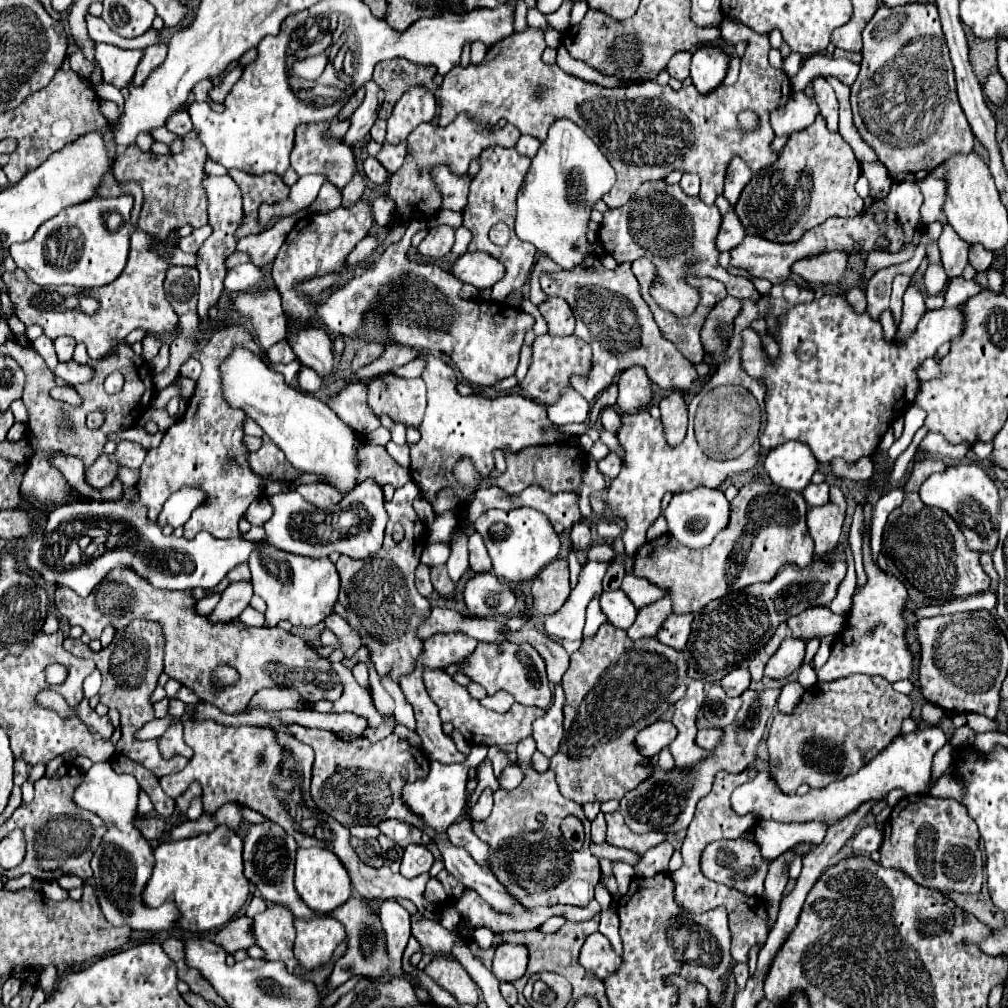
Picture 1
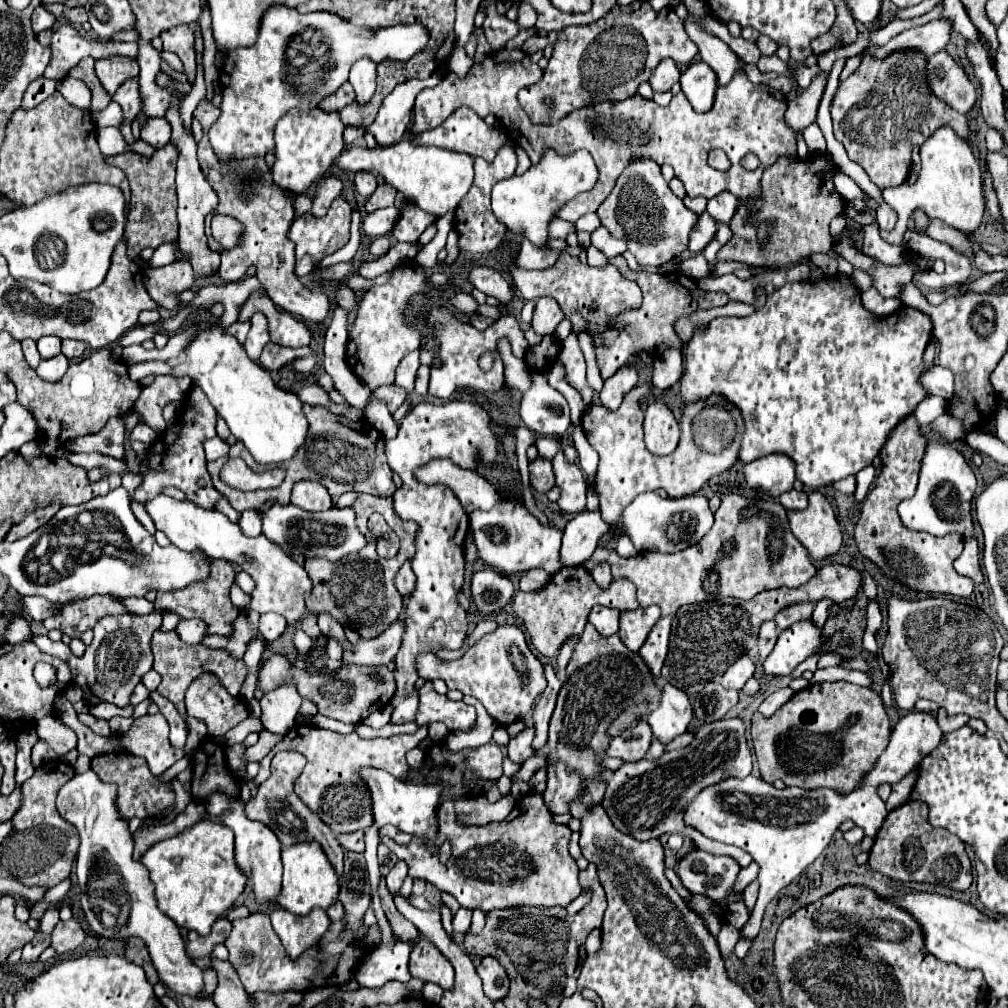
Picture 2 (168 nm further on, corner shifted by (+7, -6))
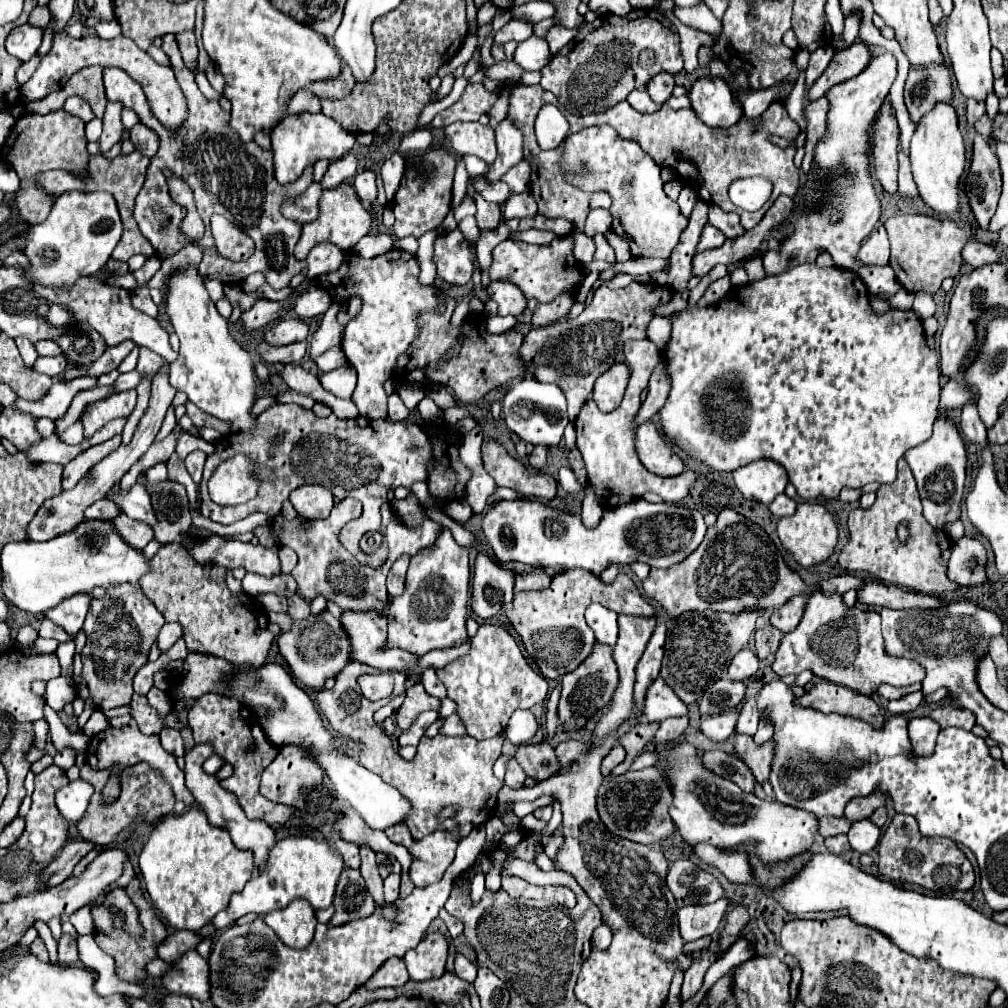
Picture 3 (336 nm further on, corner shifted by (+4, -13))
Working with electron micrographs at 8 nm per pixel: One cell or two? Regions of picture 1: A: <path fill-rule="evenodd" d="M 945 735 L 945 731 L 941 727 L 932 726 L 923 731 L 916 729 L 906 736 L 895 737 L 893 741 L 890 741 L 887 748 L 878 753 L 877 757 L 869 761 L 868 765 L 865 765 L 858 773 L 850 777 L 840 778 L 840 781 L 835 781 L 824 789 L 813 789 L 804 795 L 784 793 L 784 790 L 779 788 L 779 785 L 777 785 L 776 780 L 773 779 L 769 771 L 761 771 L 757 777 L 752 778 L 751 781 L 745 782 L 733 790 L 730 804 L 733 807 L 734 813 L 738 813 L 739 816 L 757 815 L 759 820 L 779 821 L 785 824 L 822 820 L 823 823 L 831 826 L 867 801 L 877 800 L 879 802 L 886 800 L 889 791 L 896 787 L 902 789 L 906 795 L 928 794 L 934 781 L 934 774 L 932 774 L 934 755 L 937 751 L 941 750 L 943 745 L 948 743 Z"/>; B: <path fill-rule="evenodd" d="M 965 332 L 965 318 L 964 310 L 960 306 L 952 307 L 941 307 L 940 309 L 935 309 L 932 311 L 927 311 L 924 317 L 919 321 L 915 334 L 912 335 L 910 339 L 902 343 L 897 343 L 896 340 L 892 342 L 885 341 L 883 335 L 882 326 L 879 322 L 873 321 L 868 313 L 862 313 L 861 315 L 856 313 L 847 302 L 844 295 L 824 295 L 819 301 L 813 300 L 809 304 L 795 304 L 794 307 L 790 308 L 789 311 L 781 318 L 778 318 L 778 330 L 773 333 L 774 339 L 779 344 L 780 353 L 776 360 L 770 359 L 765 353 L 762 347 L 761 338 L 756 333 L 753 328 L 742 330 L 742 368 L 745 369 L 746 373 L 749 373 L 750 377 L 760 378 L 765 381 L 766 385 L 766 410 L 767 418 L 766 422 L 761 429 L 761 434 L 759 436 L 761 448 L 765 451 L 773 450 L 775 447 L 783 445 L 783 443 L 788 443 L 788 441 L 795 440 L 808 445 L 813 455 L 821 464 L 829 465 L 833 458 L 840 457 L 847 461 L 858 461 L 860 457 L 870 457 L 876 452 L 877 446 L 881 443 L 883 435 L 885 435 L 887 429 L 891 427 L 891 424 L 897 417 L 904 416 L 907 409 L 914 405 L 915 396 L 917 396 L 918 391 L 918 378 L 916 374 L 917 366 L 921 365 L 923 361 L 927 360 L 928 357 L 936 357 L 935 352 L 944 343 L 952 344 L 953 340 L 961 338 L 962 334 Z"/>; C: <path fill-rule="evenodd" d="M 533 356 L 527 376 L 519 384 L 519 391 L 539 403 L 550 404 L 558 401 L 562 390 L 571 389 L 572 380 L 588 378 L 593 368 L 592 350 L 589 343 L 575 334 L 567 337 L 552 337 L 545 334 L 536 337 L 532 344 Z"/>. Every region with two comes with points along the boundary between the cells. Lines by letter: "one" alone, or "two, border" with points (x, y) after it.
A: one
B: one
C: one

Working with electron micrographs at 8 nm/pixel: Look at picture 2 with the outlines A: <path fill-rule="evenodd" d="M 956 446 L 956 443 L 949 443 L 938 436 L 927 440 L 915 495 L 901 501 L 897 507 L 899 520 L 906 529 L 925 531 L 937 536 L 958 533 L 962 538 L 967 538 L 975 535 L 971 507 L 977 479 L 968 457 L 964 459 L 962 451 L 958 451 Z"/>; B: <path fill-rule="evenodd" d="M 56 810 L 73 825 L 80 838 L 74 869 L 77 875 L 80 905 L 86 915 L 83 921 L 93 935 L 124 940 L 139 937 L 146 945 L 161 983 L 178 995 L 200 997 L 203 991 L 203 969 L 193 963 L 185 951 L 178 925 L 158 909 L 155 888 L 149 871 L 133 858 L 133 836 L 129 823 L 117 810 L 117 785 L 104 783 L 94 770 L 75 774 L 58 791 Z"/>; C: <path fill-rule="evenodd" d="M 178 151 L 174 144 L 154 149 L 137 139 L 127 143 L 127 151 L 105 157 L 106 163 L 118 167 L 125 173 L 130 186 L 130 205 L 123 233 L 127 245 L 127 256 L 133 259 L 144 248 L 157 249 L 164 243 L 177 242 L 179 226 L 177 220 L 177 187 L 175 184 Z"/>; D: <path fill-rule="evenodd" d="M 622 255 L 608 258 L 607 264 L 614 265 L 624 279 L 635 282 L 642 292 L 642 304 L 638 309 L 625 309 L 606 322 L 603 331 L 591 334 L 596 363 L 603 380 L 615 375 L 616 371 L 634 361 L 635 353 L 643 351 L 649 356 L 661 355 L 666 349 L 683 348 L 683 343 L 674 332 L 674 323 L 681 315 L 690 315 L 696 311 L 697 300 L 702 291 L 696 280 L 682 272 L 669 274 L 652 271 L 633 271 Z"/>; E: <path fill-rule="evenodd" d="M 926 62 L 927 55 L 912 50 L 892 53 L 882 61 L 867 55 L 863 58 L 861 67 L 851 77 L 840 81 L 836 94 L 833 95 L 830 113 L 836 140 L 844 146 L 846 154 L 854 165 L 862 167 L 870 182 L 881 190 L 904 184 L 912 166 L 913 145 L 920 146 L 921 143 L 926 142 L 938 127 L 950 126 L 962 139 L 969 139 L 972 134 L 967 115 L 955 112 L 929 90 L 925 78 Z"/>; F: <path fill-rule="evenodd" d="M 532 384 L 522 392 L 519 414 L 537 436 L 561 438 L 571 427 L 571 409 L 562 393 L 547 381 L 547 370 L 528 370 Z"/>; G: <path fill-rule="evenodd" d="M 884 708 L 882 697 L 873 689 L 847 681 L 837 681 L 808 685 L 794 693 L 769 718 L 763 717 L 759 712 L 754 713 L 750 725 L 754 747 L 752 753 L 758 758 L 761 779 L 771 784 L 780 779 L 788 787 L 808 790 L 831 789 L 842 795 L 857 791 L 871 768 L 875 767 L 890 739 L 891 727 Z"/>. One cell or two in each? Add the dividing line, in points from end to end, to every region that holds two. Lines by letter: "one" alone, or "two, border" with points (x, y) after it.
A: one
B: one
C: two, border (156, 150), (148, 156), (132, 150), (127, 151)
D: one
E: one
F: one
G: one

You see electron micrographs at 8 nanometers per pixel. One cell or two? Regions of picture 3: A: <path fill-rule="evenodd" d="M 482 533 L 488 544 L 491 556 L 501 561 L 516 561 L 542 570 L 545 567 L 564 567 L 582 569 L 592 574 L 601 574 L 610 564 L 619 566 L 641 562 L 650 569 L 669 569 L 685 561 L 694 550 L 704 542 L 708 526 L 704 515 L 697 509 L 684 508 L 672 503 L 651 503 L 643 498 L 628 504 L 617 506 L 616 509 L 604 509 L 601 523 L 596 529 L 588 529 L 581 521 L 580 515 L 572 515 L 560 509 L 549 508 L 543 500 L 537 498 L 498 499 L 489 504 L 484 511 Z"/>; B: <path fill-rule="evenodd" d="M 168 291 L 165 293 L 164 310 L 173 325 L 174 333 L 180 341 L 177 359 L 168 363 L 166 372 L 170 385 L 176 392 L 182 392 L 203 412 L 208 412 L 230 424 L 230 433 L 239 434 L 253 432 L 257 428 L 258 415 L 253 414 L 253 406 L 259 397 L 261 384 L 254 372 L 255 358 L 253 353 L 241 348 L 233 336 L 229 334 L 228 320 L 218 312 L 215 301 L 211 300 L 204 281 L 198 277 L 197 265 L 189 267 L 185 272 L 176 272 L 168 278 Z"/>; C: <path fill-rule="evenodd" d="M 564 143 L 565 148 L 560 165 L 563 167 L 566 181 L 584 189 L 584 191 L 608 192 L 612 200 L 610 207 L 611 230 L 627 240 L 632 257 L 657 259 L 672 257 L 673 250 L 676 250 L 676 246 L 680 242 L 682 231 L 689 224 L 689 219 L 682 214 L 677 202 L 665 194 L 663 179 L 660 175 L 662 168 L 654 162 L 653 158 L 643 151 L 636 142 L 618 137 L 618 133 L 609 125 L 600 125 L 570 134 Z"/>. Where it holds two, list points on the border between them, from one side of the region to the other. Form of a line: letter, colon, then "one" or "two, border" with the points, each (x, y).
A: one
B: one
C: one

